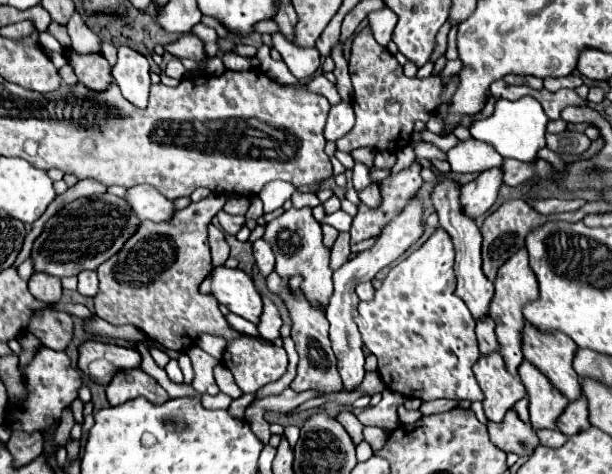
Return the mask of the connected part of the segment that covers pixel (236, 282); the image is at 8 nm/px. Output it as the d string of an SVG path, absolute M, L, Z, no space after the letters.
M217 266L201 286L205 292L215 294L215 298L225 304L233 314L243 316L245 320L259 324L263 312L263 300L255 290L255 284L249 274L239 268Z

